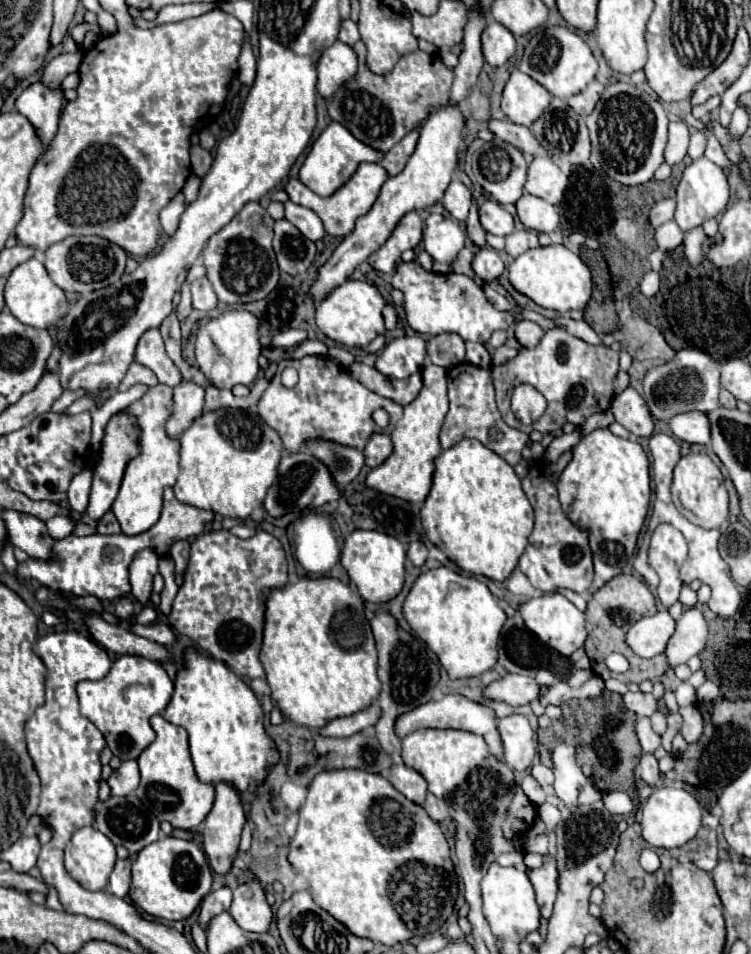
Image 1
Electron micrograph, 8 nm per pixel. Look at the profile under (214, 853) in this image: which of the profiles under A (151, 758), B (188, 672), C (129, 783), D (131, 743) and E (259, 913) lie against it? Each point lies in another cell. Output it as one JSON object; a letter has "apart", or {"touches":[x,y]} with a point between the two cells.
{"A":{"touches":[211,807]},"B":{"touches":[235,788]},"C":"apart","D":"apart","E":"apart"}

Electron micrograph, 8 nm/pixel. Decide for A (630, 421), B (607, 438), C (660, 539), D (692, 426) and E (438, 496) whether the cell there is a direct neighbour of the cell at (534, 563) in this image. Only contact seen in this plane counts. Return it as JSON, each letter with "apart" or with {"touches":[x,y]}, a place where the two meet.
{"A":"apart","B":{"touches":[573,522]},"C":"apart","D":"apart","E":{"touches":[533,520]}}

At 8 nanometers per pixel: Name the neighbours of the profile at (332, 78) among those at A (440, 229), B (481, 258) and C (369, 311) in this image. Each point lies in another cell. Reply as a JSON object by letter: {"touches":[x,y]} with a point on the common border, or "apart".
{"A":"apart","B":"apart","C":"apart"}

